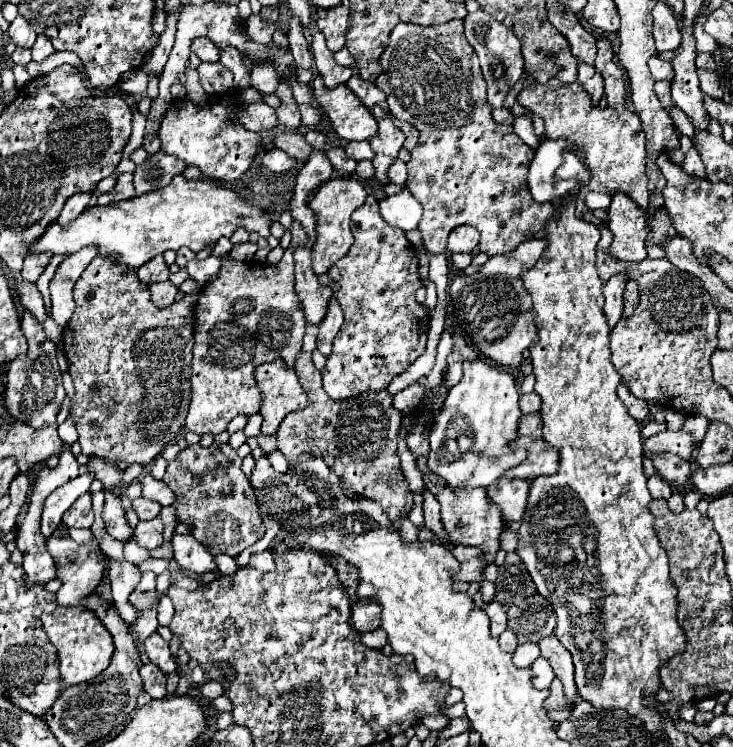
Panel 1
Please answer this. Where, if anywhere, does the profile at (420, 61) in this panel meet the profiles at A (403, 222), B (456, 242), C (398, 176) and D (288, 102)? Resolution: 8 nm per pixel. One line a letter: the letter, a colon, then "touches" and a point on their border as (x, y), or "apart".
A: touches (418, 202)
B: touches (467, 225)
C: touches (406, 174)
D: apart

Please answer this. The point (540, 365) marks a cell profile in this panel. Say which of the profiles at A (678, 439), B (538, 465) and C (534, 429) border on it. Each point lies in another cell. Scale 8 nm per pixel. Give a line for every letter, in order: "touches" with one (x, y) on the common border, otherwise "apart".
A: touches (642, 448)
B: touches (558, 461)
C: touches (542, 424)

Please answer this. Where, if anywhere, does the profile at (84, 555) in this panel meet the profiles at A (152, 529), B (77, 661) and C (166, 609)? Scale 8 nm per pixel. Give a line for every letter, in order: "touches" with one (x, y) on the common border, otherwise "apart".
A: apart
B: touches (69, 606)
C: apart

